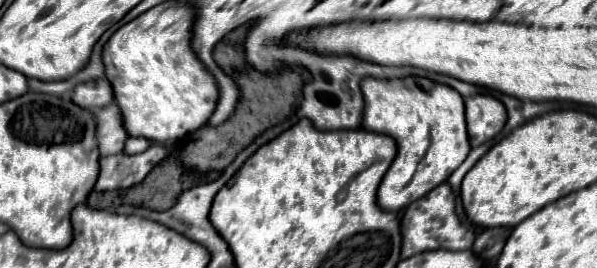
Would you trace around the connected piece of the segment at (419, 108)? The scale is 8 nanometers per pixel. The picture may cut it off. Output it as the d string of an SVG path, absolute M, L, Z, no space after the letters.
M424 76L406 78L364 78L360 82L364 94L364 120L362 126L370 132L388 134L398 144L398 154L378 186L378 206L390 212L406 208L410 202L440 186L464 162L470 152L464 100L446 86L432 82Z

